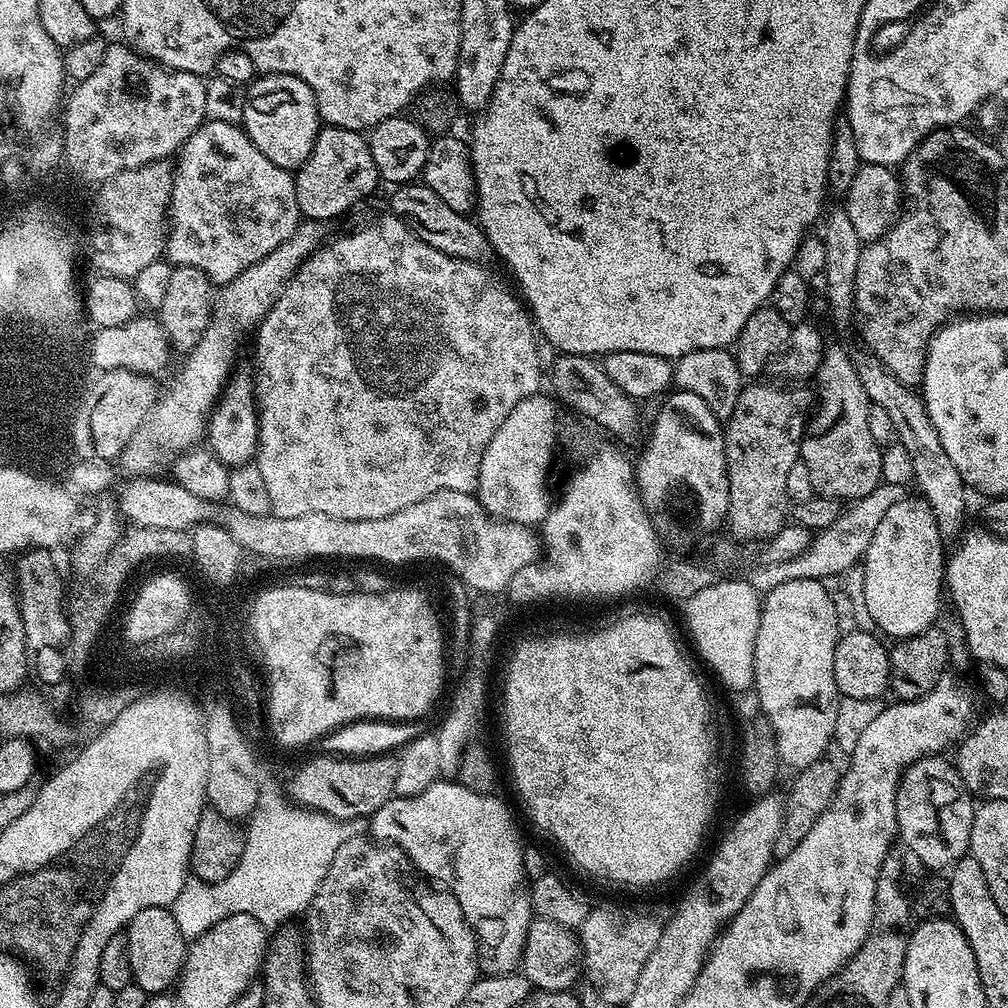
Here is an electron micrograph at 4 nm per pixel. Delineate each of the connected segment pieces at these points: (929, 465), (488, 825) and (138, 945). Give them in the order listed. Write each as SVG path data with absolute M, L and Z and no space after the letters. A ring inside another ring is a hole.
M853 351L851 355L854 370L858 372L858 378L862 381L862 390L866 390L868 395L869 405L882 406L882 410L890 414L891 420L894 421L898 443L906 446L906 451L910 453L910 458L914 462L915 487L920 487L919 495L928 503L930 510L934 510L934 522L938 522L940 536L946 542L955 541L965 531L964 511L968 508L969 493L954 462L950 462L946 450L942 450L938 430L934 430L934 422L928 416L921 393L903 384L881 362L879 355L872 353L871 356L868 352L857 351Z
M459 782L444 783L432 784L417 796L397 797L386 801L370 817L371 835L377 841L399 848L412 861L417 873L423 874L429 881L432 879L445 884L452 891L465 922L476 935L474 952L478 957L481 973L489 976L515 973L524 959L526 934L532 925L534 913L530 888L523 872L524 848L520 844L519 834L516 833L516 824L512 821L512 812L502 801L495 800L495 795L466 790Z
M147 908L129 920L126 925L128 953L132 983L146 993L164 994L180 978L180 967L184 965L186 941L174 922L174 914L168 908Z

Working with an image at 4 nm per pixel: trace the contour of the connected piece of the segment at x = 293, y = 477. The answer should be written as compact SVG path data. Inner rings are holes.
M388 214L388 215L385 215L385 216L386 216L386 218L385 218L385 220L380 220L380 221L378 221L378 222L377 222L377 224L372 224L372 225L370 225L370 226L369 226L369 228L360 228L360 229L358 229L358 230L357 230L357 232L352 232L352 233L350 233L350 234L349 234L349 236L344 236L344 237L342 237L342 238L341 238L341 240L336 240L336 241L334 241L334 242L333 242L333 244L328 244L328 243L325 243L325 244L324 244L324 245L323 245L323 246L321 246L321 247L319 247L319 248L317 248L317 249L316 249L316 251L315 251L315 252L313 252L313 253L312 253L312 255L311 255L311 256L309 256L309 257L308 257L308 259L307 259L307 260L305 260L305 261L304 261L304 263L303 263L303 264L301 264L301 266L300 266L300 269L298 269L298 271L296 271L296 272L295 272L295 273L294 273L294 274L293 274L293 275L292 275L292 276L291 276L291 277L290 277L290 279L289 279L289 280L288 280L288 284L287 284L287 285L286 285L286 287L285 287L285 288L284 288L284 289L283 289L283 290L282 290L282 294L281 294L281 295L280 295L280 297L279 297L279 298L277 298L277 300L276 300L276 301L275 301L275 302L274 302L274 306L273 306L273 307L272 307L272 309L270 309L270 311L269 311L269 312L268 312L268 313L266 313L266 314L265 314L265 315L264 315L264 318L263 318L263 320L261 320L261 321L260 321L260 323L259 323L259 325L258 325L258 327L257 327L257 328L256 328L256 329L255 329L255 332L254 332L254 337L255 337L255 336L256 336L256 372L255 372L255 371L254 371L254 393L255 393L255 395L256 395L256 402L255 402L255 403L256 403L256 426L257 426L257 434L256 434L256 454L255 454L255 457L254 457L254 465L255 465L255 466L256 466L256 468L257 468L257 469L258 469L258 470L259 470L259 471L260 471L260 472L261 472L261 476L262 476L262 481L264 481L264 482L265 482L265 486L266 486L266 492L267 492L267 494L269 494L269 506L270 506L270 512L271 512L271 515L273 515L273 516L281 516L281 517L282 517L282 518L295 518L295 517L297 517L297 516L298 516L298 515L302 515L302 514L310 514L310 513L311 513L311 512L313 512L313 513L314 513L314 514L326 514L326 515L332 515L332 516L333 516L333 517L334 517L334 518L340 518L340 519L378 519L378 518L386 518L386 516L387 516L387 515L392 515L392 514L394 514L394 513L395 513L395 512L396 512L396 511L400 511L400 510L403 510L403 509L405 509L405 508L406 508L406 506L411 506L411 505L413 505L413 504L414 504L414 502L421 502L421 500L422 500L422 499L424 499L424 498L428 498L428 497L430 497L430 496L431 496L431 495L432 495L432 494L434 494L434 493L435 493L435 492L436 492L436 491L444 491L444 490L452 490L452 491L462 491L462 492L468 492L468 493L475 493L475 492L476 492L476 491L477 491L477 488L478 488L478 485L479 485L479 482L480 482L480 467L481 467L481 466L482 466L482 454L483 454L483 453L484 453L484 451L485 451L485 450L486 450L486 446L490 446L490 438L494 438L494 434L495 434L495 433L496 433L496 431L497 431L497 430L498 430L498 426L502 426L502 422L506 422L506 414L510 414L510 410L514 410L514 406L518 406L518 402L522 402L522 401L523 401L523 400L525 400L525 399L526 399L526 398L530 398L530 397L531 397L531 396L534 396L534 395L537 395L537 393L539 393L539 392L540 392L540 391L541 391L541 388L542 388L542 368L541 368L541 372L540 372L540 356L539 356L539 354L538 354L538 353L536 353L536 340L537 340L537 341L538 341L538 336L537 336L537 333L536 333L536 332L535 332L535 331L534 331L534 321L533 321L533 319L532 319L532 317L531 317L531 315L530 315L530 313L529 313L529 311L528 311L528 309L527 309L527 307L525 307L525 305L524 305L524 304L523 304L523 303L521 303L521 301L520 301L520 300L519 300L519 299L517 299L517 300L518 300L518 301L516 301L516 300L515 300L515 298L514 298L514 297L512 297L512 296L511 296L511 294L510 294L510 293L508 293L508 292L499 292L499 290L498 290L498 289L496 289L496 288L495 288L495 286L494 286L494 285L492 285L492 280L491 280L491 278L490 278L490 277L488 277L488 276L487 276L487 274L486 274L486 273L484 273L484 272L483 272L483 271L484 271L484 270L485 270L485 269L484 269L484 268L483 268L483 267L481 267L481 265L478 265L478 264L471 264L471 263L470 263L470 262L469 262L469 260L463 260L463 259L462 259L462 258L450 258L450 257L449 257L449 256L447 256L447 255L446 255L446 254L442 254L442 250L434 250L434 246L430 246L430 245L429 245L429 244L427 244L427 243L426 243L426 242L422 242L422 238L418 238L418 237L417 237L417 236L416 236L416 235L415 235L415 234L413 234L413 232L412 232L412 231L410 231L410 230L409 230L409 228L407 228L407 226L406 226L406 225L404 225L404 224L403 224L403 223L402 223L402 222L401 222L401 221L400 221L400 220L398 220L398 219L396 219L396 217L395 217L395 216L393 216L393 215L391 215L391 214Z

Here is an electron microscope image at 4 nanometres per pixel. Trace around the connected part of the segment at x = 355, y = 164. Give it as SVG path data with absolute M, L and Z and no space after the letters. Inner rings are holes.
M331 126L321 127L314 142L314 150L310 150L310 158L306 158L306 162L298 169L294 177L300 214L308 222L325 222L324 220L332 220L335 216L350 211L355 204L362 203L375 190L376 184L381 183L380 171L374 166L374 158L368 149L367 139L354 130Z

